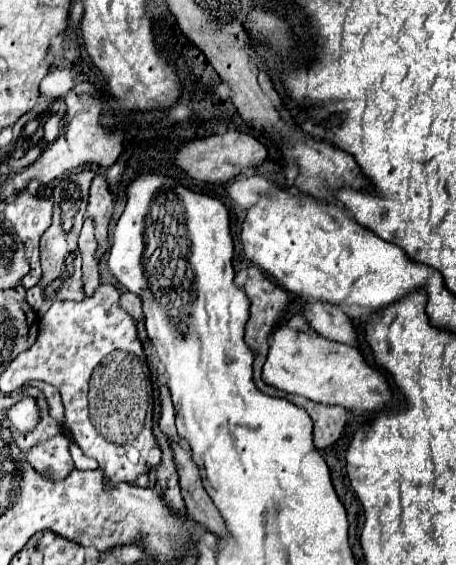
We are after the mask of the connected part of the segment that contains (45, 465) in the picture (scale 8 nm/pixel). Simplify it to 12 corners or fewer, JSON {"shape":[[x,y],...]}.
{"shape":[[52,438],[26,455],[36,473],[62,481],[74,469],[69,441]]}

